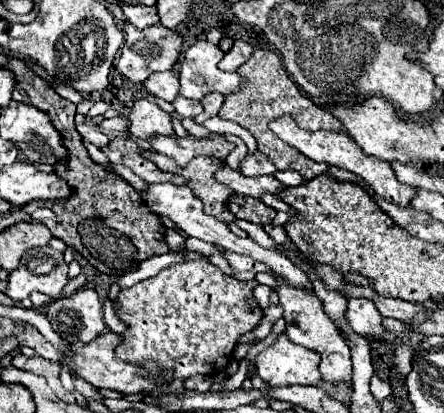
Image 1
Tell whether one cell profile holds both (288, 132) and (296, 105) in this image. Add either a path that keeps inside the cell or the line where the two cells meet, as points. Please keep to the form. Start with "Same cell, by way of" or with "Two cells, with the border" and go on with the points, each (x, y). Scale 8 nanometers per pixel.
Two cells, with the border (271, 122), (274, 119), (281, 118), (282, 115), (290, 114), (291, 118), (294, 118), (297, 121), (297, 126), (303, 127), (305, 130), (309, 131)

